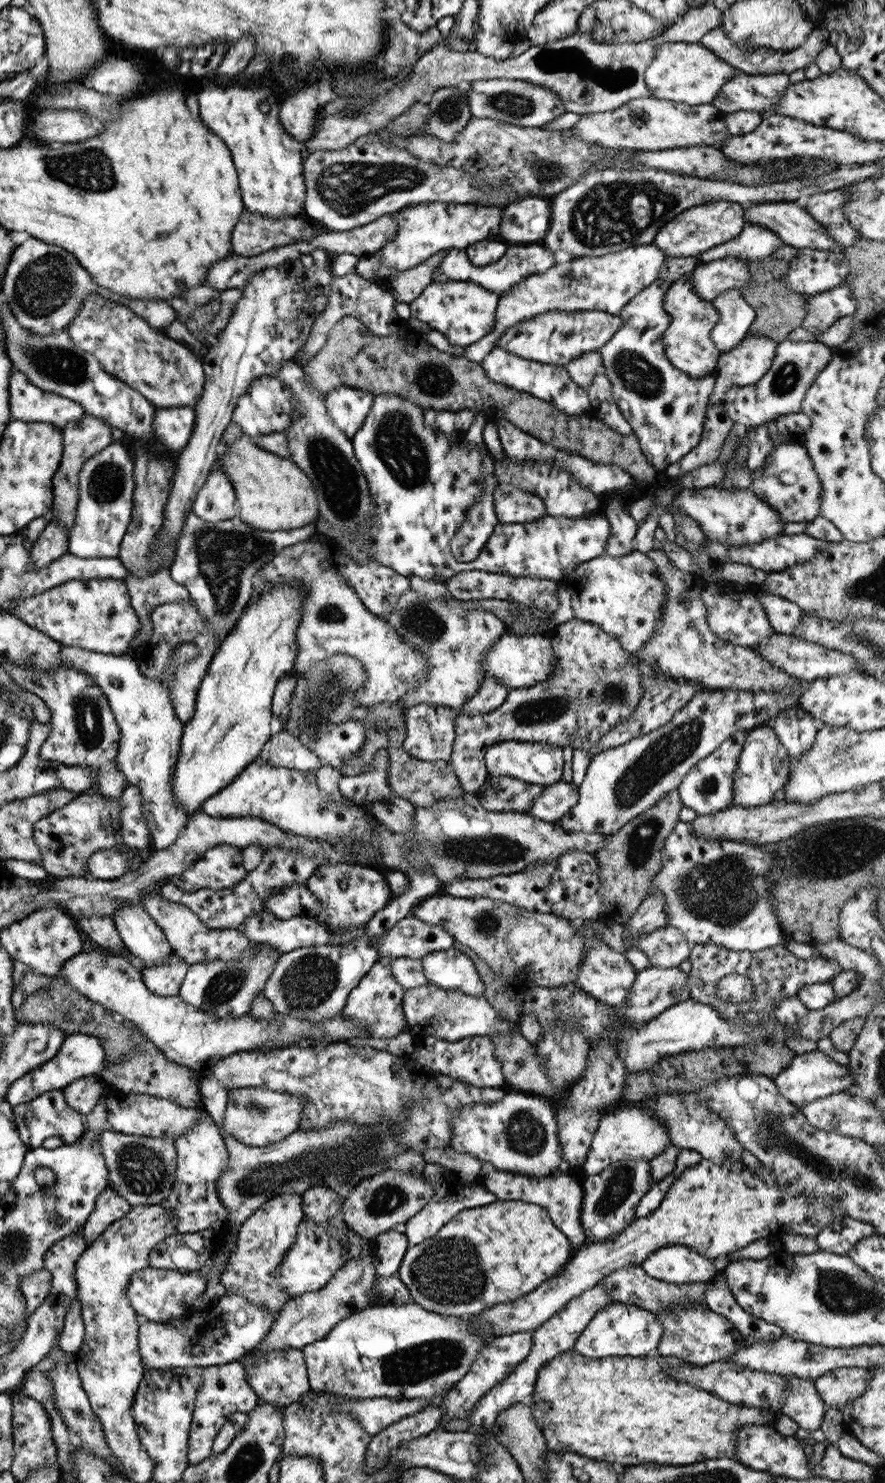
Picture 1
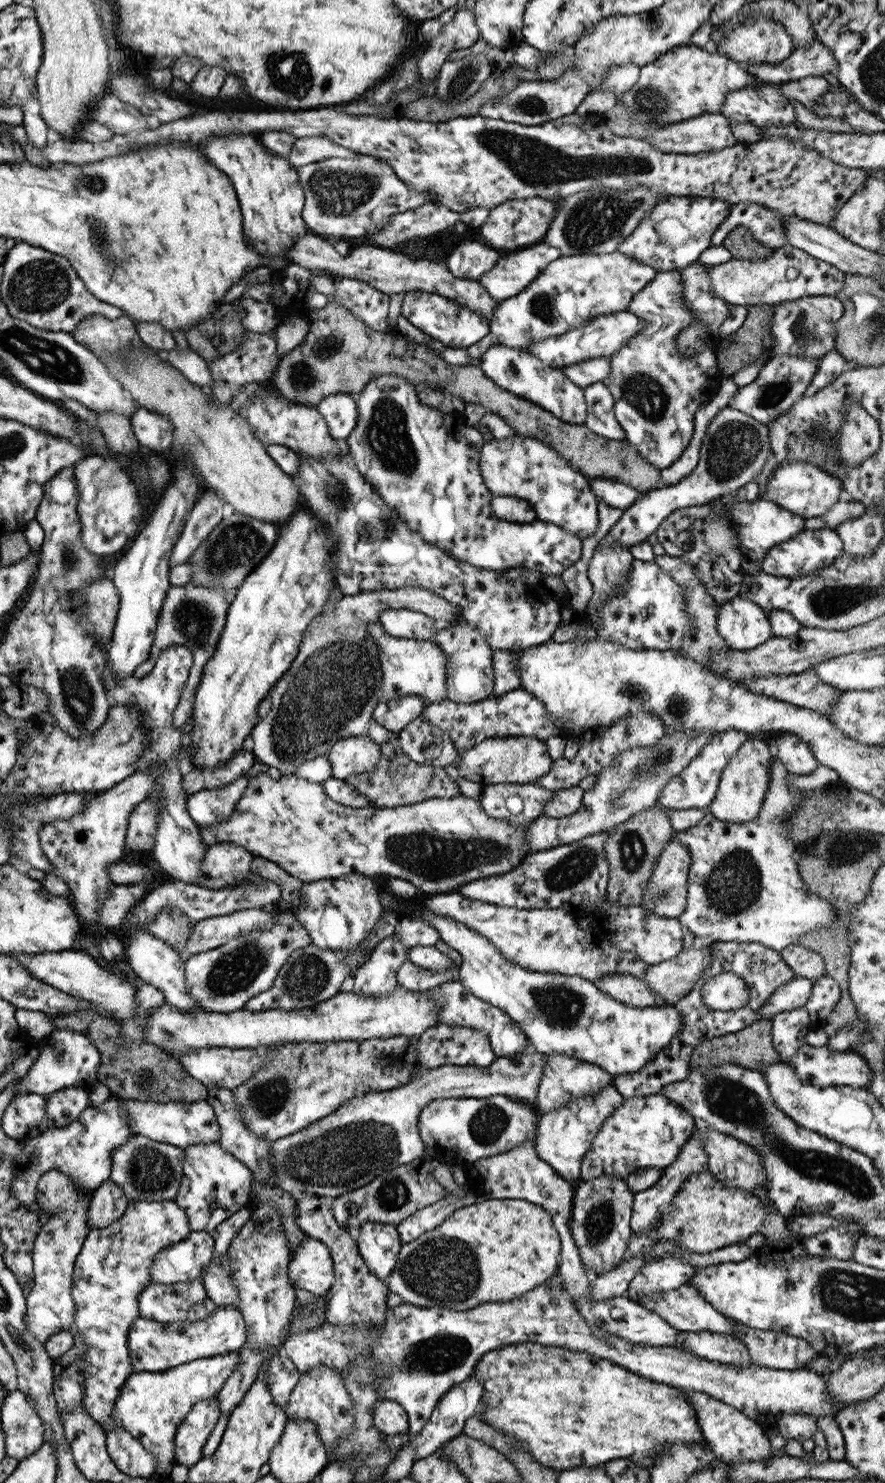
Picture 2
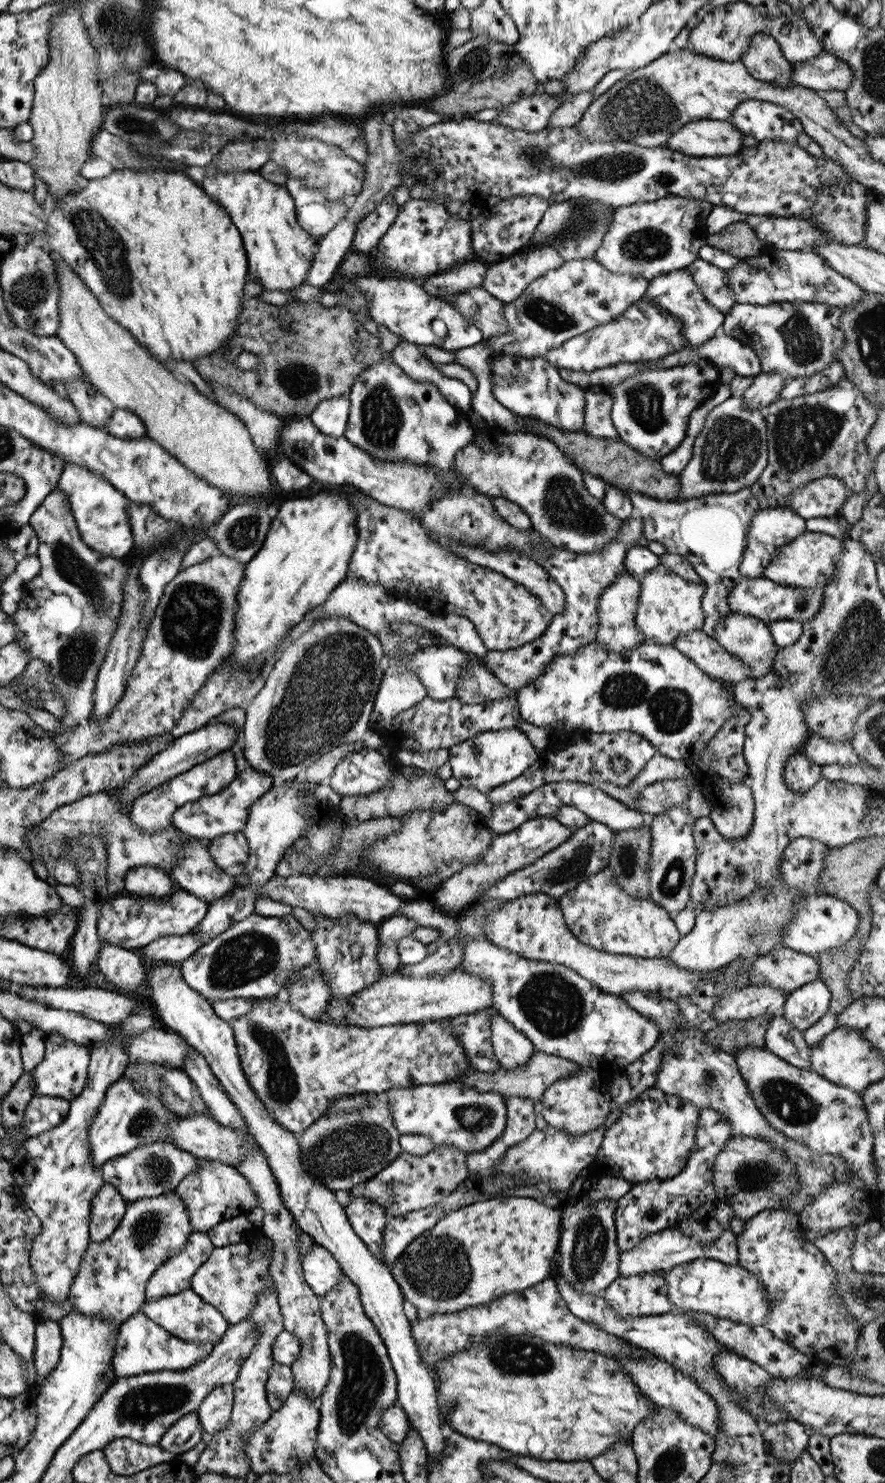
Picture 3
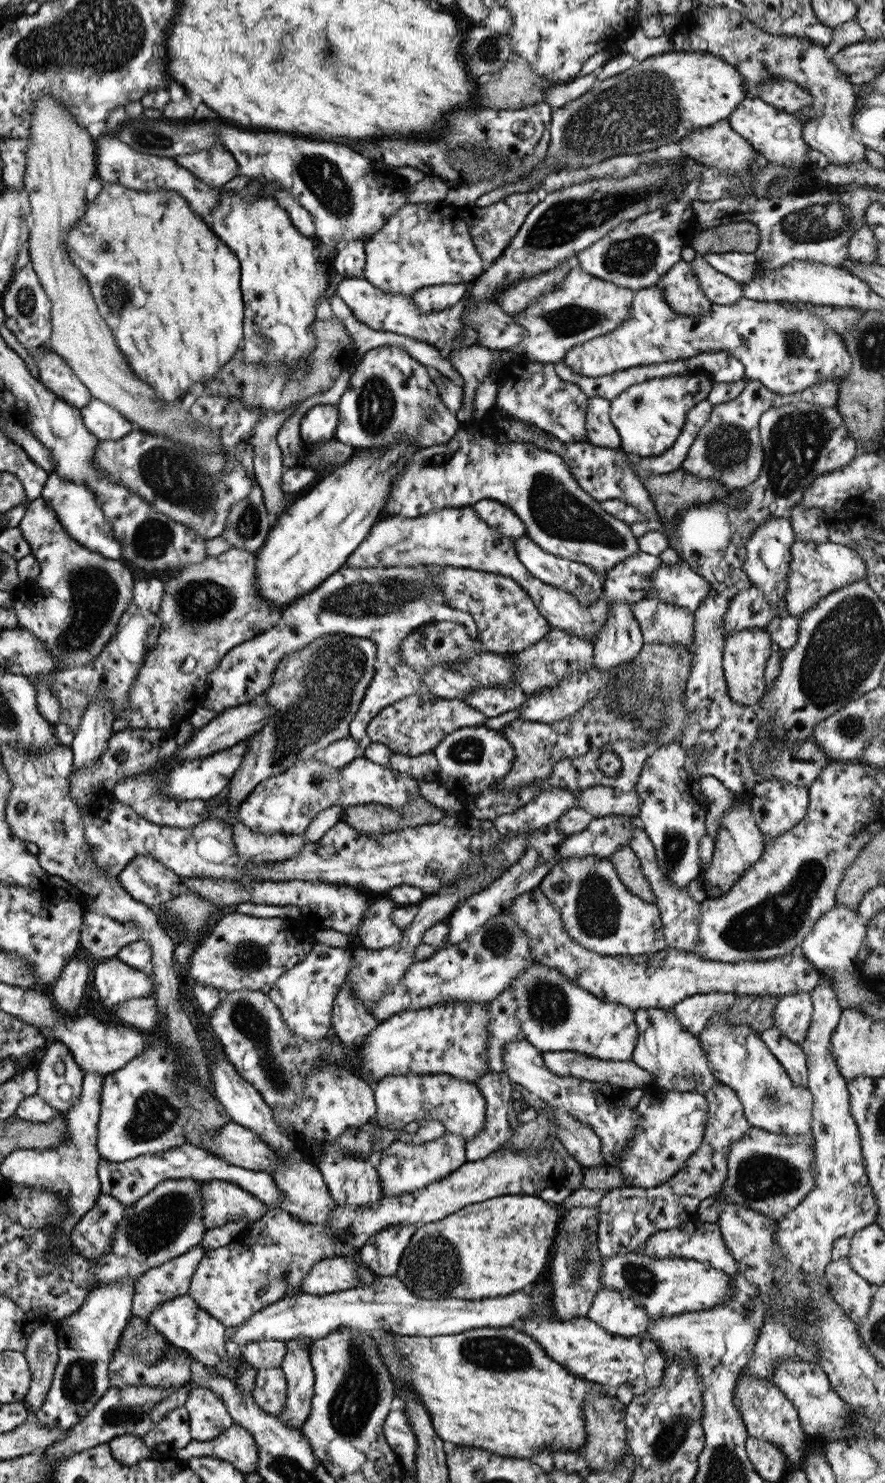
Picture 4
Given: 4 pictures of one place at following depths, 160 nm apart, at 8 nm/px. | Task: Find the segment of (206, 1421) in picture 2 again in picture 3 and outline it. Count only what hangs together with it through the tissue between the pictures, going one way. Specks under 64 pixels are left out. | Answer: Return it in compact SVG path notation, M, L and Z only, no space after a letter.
M196 1411L184 1414L159 1439L158 1445L176 1457L182 1452L193 1448L200 1441L201 1425L197 1419Z

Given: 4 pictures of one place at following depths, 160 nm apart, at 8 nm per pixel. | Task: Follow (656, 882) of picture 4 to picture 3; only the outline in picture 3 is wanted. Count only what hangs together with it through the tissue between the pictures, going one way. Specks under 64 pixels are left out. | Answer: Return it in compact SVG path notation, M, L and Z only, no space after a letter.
M555 781L542 784L535 790L523 796L512 798L510 802L503 805L491 805L491 816L486 820L486 826L493 834L505 834L508 831L516 830L523 822L527 822L527 820L539 817L553 818L555 811L563 805L577 808L577 810L583 812L589 820L599 822L613 832L643 829L643 826L647 824L641 813L635 811L633 808L629 808L629 806L621 804L621 802L611 798L597 787L583 783Z

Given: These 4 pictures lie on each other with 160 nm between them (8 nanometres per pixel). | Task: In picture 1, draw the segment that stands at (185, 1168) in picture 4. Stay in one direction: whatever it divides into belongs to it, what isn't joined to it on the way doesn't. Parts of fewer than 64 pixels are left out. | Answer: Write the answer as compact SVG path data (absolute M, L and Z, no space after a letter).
M109 1128L98 1136L108 1170L108 1186L130 1206L154 1205L163 1200L175 1182L176 1150L172 1140L121 1134Z

